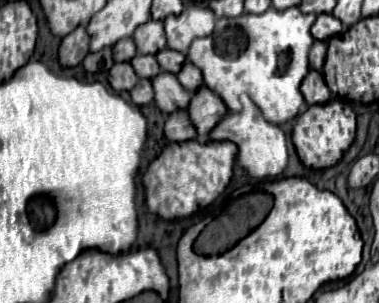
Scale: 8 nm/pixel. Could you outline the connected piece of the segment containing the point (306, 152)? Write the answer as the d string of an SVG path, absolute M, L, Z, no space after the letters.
M333 99L325 105L311 105L305 113L299 115L295 127L293 127L293 145L297 149L297 155L301 163L309 169L327 169L341 161L343 153L351 147L355 139L355 113L351 105Z

